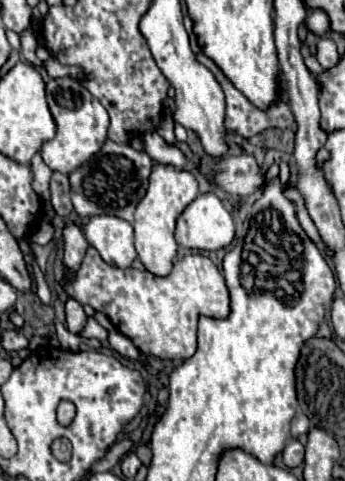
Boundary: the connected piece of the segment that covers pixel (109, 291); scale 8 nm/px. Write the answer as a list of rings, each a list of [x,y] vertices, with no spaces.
[[[88,247],[78,273],[74,277],[64,277],[64,291],[80,305],[90,305],[94,311],[104,313],[140,353],[158,359],[192,357],[196,351],[198,315],[226,317],[230,313],[226,281],[218,267],[200,253],[176,259],[172,271],[166,277],[158,277],[148,269],[120,269],[108,265],[94,247]]]

